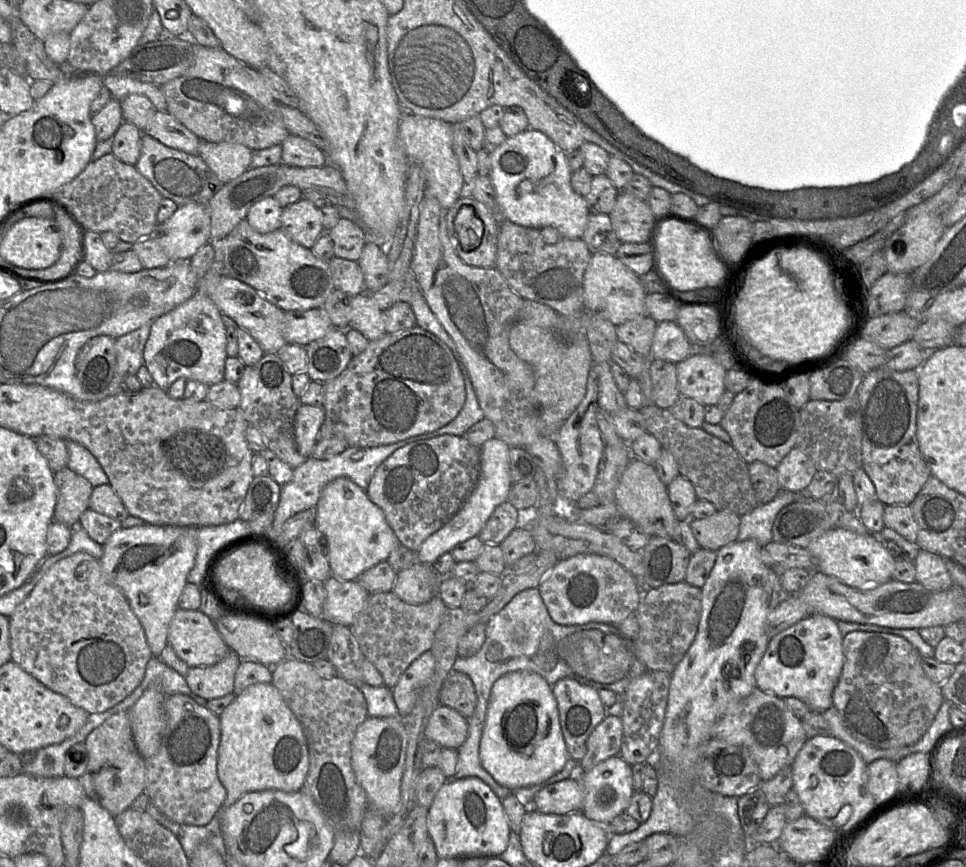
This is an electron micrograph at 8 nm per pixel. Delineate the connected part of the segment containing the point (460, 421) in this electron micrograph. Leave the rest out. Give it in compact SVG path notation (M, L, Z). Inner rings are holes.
M457 359L456 361L461 370L466 388L466 399L461 411L450 423L440 428L440 430L423 434L424 436L421 436L420 438L407 438L405 445L445 434L463 436L468 431L468 428L485 418L485 414L479 405L478 398L474 391L468 369L463 364L459 364Z

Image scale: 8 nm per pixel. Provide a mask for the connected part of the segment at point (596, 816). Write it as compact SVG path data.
M617 755L600 762L591 770L581 773L578 778L583 788L581 813L590 820L610 824L617 815L625 812L634 794L631 768L630 764Z

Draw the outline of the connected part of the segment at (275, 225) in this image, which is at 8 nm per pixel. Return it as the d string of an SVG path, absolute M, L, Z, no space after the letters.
M270 196L252 205L245 219L257 232L270 233L280 229L283 209L275 197Z

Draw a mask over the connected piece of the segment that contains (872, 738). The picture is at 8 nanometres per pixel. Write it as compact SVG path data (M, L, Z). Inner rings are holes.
M853 631L843 636L844 664L832 694L833 705L844 726L857 740L879 749L901 748L916 743L929 729L944 697L941 686L932 682L921 664L921 654L898 635Z

